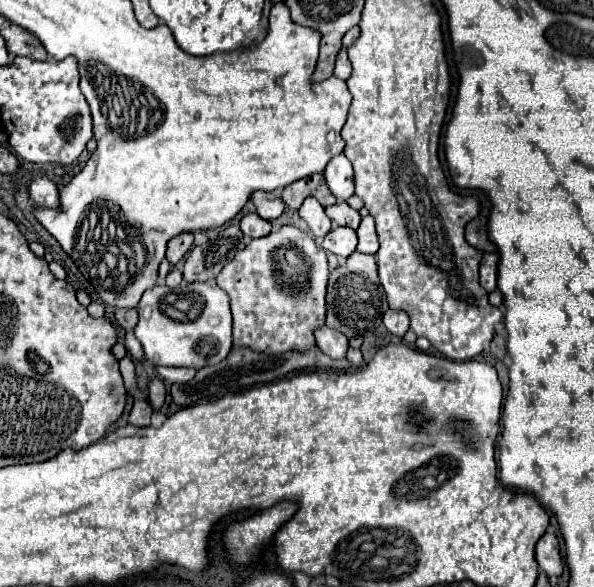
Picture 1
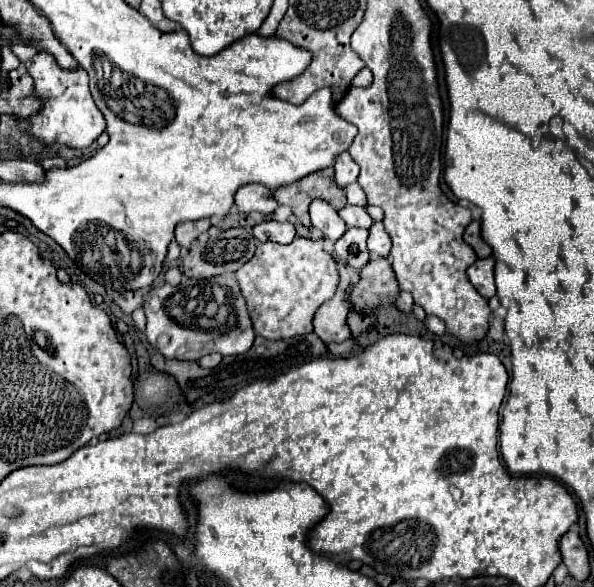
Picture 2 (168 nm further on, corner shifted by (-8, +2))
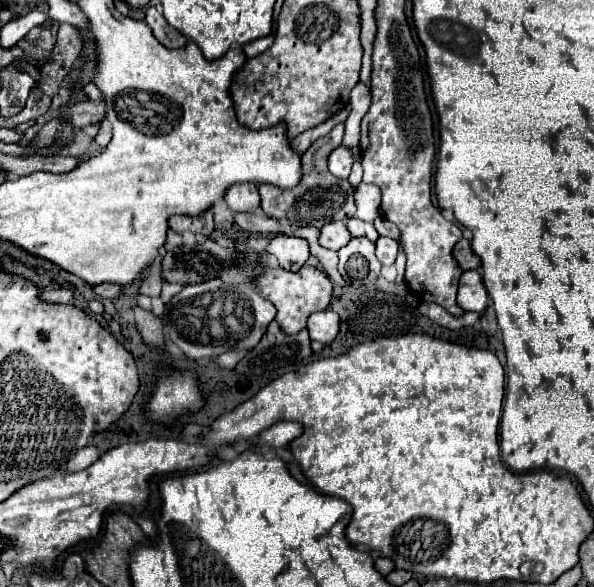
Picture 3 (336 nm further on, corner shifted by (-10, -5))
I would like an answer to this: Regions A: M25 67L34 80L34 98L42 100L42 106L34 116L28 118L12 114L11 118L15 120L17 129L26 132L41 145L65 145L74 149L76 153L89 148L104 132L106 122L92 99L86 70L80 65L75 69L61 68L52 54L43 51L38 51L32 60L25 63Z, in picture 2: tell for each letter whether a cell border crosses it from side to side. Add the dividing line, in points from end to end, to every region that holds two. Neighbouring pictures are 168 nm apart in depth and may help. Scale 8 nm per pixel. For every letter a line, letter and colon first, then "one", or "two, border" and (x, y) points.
A: one

